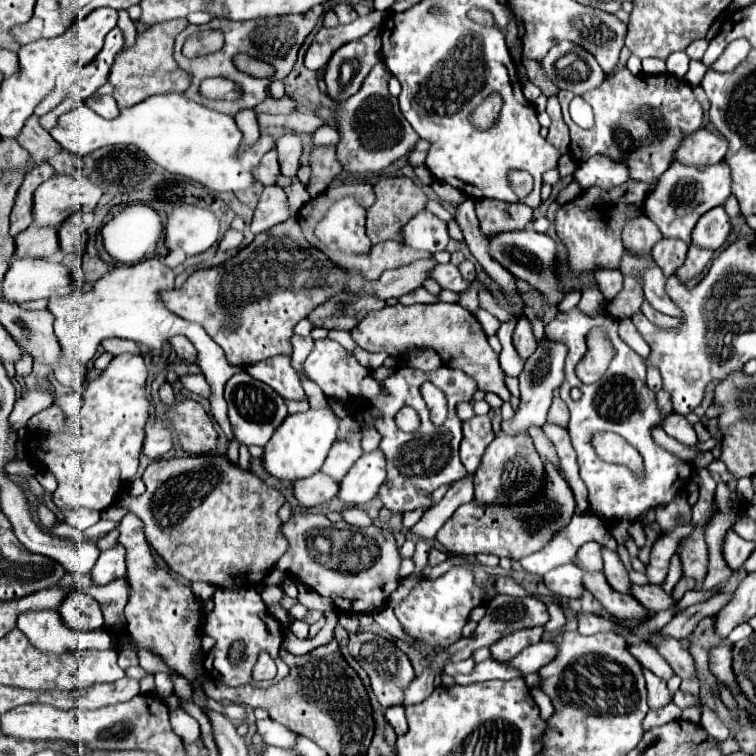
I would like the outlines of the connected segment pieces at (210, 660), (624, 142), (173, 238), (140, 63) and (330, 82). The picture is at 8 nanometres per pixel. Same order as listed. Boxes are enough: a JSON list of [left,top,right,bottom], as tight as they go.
[[204,588,288,688],[558,70,704,182],[164,206,220,256],[108,18,190,110],[324,28,380,102]]

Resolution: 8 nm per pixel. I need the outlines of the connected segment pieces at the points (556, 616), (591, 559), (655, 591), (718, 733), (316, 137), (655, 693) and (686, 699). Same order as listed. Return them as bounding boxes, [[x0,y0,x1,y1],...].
[[544,604,566,632],[576,542,602,572],[632,584,676,612],[700,706,728,740],[312,126,340,144],[642,668,672,710],[672,692,702,710]]

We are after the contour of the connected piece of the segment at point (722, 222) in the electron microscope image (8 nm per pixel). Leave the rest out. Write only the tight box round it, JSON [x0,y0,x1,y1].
[692,206,730,250]

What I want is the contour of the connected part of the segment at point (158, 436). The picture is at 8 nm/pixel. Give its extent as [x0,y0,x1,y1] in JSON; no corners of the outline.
[144,420,172,458]

